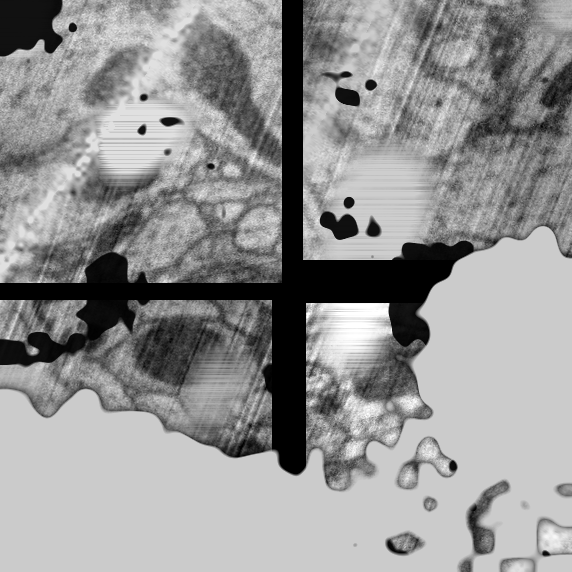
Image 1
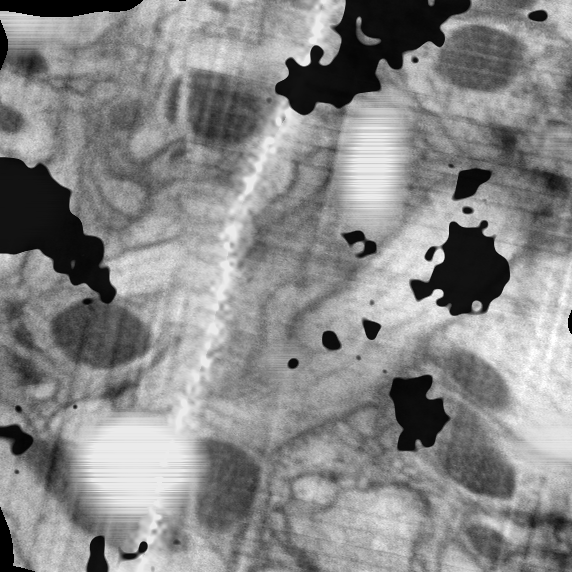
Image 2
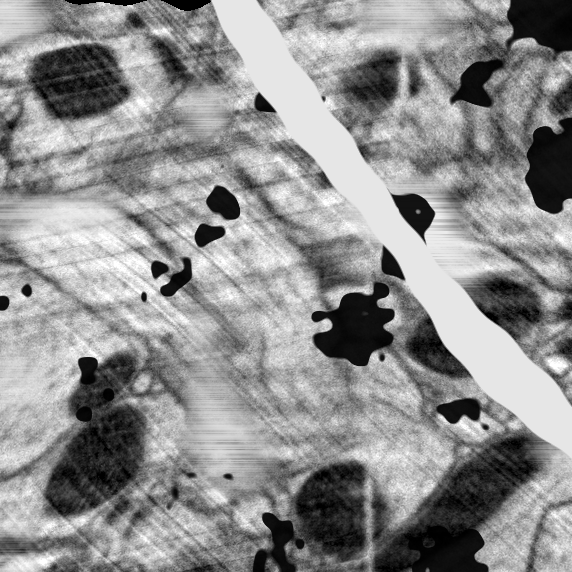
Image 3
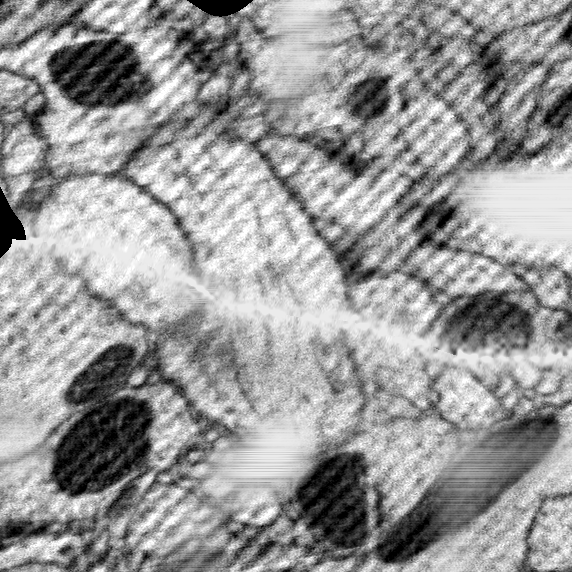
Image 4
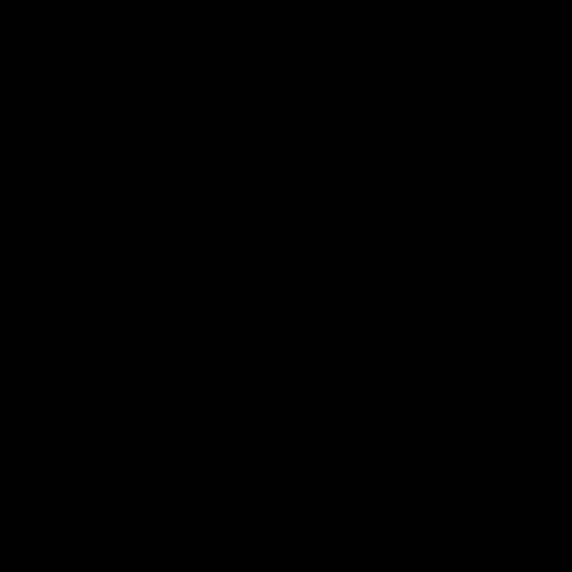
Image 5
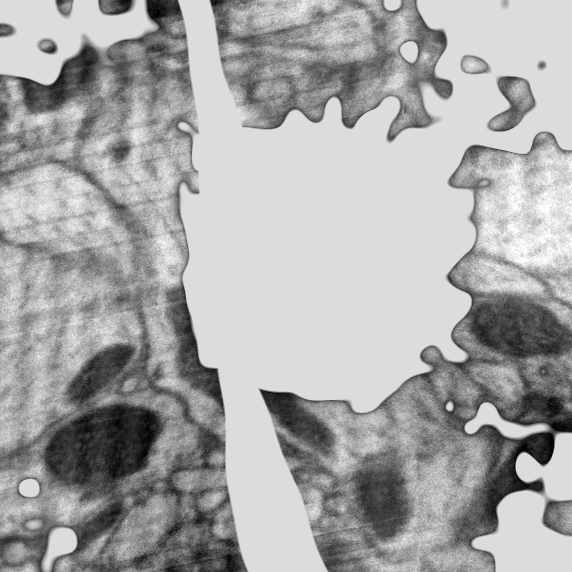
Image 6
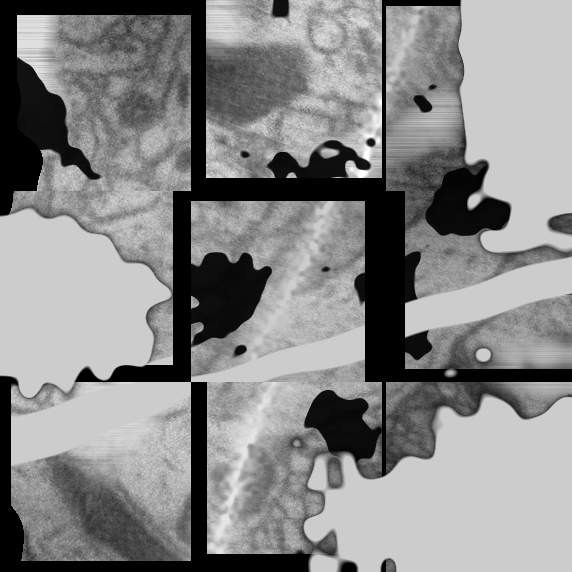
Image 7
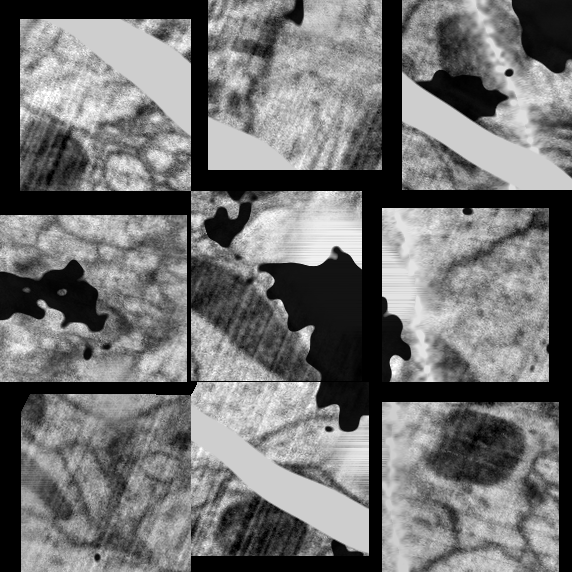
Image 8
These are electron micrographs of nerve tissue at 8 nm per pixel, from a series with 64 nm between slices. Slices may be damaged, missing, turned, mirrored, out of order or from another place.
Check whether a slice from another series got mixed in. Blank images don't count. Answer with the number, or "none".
none

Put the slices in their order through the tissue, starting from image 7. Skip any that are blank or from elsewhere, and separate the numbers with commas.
7, 2, 3, 4, 8, 1, 6

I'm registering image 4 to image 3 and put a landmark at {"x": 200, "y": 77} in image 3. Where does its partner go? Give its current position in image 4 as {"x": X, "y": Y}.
{"x": 226, "y": 67}

